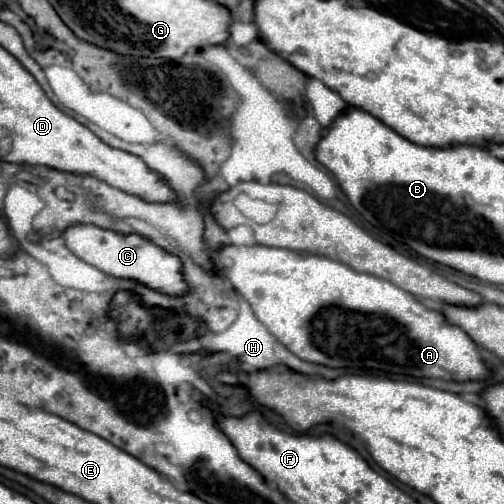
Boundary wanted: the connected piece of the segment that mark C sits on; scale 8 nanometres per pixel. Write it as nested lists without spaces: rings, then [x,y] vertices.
[[[74,224],[74,226],[68,226],[60,236],[64,240],[64,246],[74,256],[78,256],[86,264],[92,264],[94,268],[98,268],[110,276],[136,280],[136,282],[140,282],[156,292],[168,294],[168,296],[188,294],[188,284],[182,276],[180,258],[138,234],[118,234],[114,230],[106,230],[106,228],[100,228],[94,224]]]

